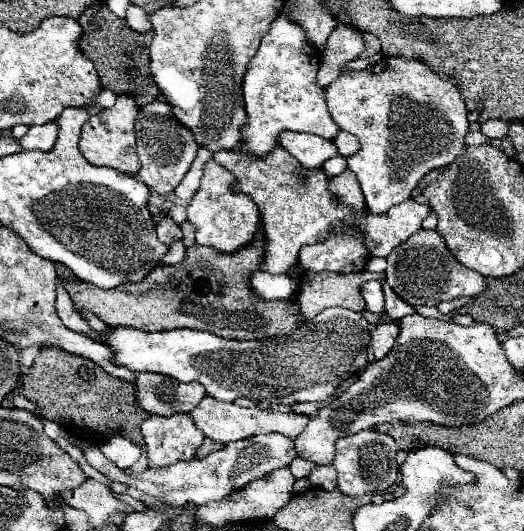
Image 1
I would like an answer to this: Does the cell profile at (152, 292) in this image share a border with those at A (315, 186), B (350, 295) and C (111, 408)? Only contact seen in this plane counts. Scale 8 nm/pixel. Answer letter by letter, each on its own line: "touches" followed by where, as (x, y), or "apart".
A: touches (264, 247)
B: touches (299, 306)
C: apart

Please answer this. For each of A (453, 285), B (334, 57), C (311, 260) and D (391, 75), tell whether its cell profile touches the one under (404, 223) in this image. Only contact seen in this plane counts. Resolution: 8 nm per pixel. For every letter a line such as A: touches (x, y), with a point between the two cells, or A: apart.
A: touches (401, 242)
B: apart
C: touches (364, 240)
D: touches (389, 208)

